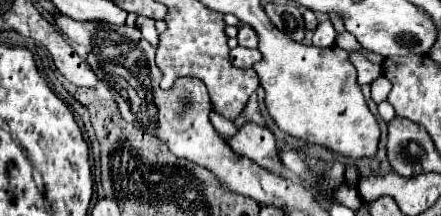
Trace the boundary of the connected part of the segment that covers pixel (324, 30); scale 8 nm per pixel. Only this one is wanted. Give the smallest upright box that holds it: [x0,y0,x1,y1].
[312,17,336,47]

